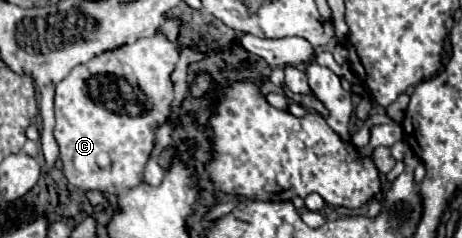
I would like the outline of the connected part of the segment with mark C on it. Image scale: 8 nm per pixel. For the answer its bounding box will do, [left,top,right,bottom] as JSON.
[55,33,179,195]

